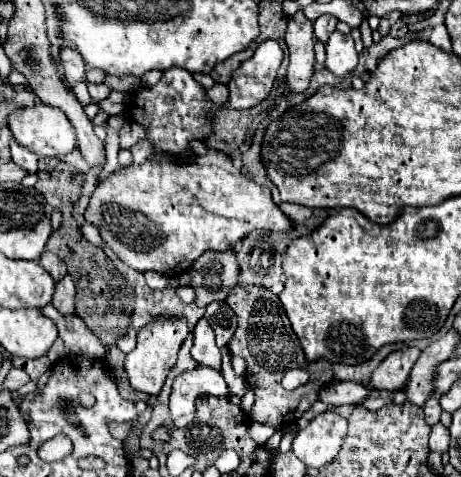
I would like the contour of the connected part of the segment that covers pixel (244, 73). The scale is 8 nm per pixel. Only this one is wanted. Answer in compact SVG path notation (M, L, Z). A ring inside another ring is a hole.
M264 41L258 45L254 55L232 71L228 81L230 109L250 109L264 101L272 91L276 71L282 63L282 49L276 41Z

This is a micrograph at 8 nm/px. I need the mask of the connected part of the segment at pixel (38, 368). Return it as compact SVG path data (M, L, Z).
M12 357L12 363L14 367L20 367L24 369L32 381L38 381L48 369L50 369L50 361L48 357L38 357L38 359L20 359L20 357Z

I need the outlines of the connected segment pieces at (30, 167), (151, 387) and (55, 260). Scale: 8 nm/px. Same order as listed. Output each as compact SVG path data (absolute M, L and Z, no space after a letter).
M14 139L10 141L10 151L12 151L12 161L18 163L18 167L26 169L28 175L34 175L38 171L38 157L34 153L30 153L28 149L20 147Z
M164 315L154 317L148 325L138 329L136 349L132 353L128 353L126 361L124 361L124 369L128 373L128 379L130 379L130 385L134 391L140 391L144 395L160 393L166 375L176 365L176 355L180 351L182 341L188 337L188 333L190 333L190 329L188 329L188 323L184 317L164 317Z
M44 251L44 253L42 253L40 265L52 275L52 279L54 279L56 283L66 275L66 265L64 265L64 261L62 261L58 255L50 253L50 251Z

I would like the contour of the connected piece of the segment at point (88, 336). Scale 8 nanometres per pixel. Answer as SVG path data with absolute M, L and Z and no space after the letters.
M48 303L42 313L56 323L58 337L64 341L68 355L86 355L90 359L102 359L106 355L106 349L100 339L76 313L64 317L52 307L52 303Z

